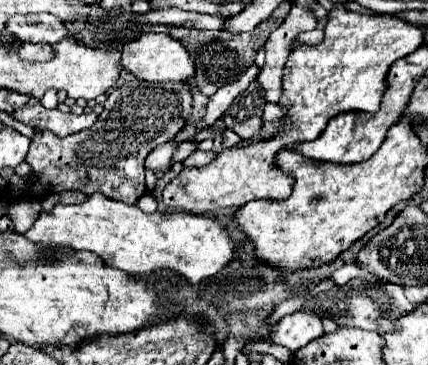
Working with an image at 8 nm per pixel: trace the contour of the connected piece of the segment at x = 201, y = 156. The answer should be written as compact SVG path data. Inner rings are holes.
M196 149L190 157L186 157L184 161L182 161L182 165L184 167L202 167L202 165L206 165L206 163L210 163L212 159L214 159L214 151L200 151L200 149Z

